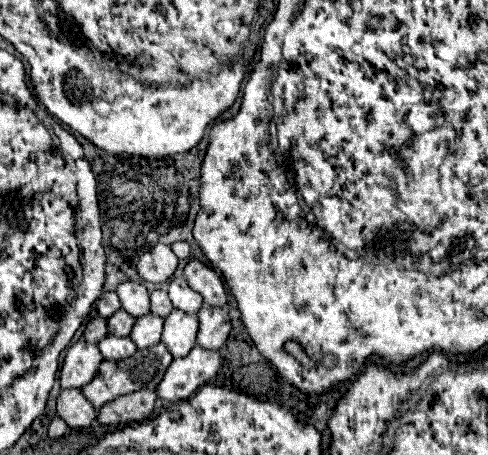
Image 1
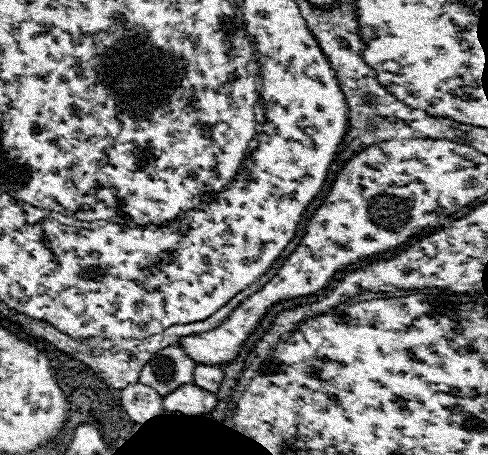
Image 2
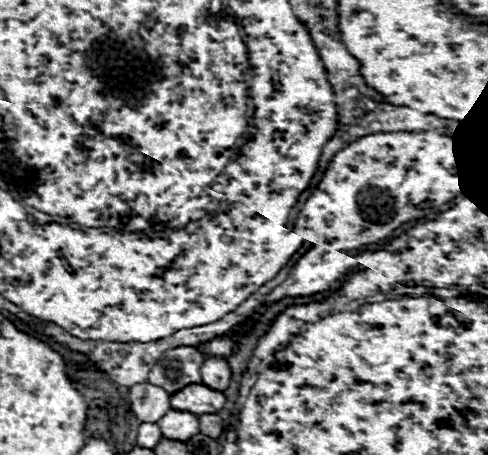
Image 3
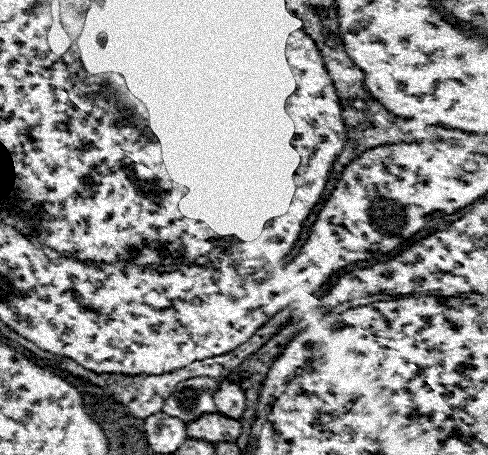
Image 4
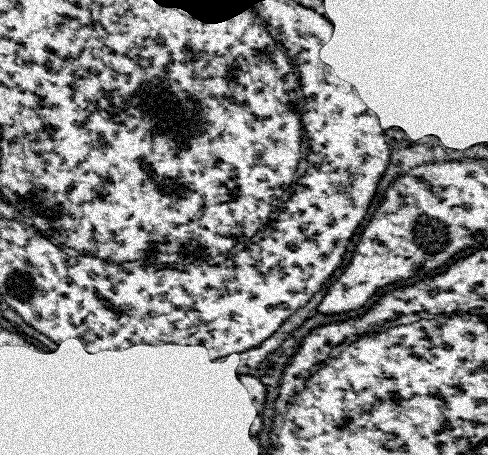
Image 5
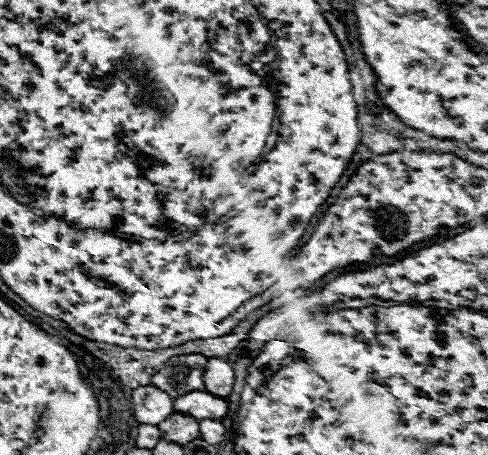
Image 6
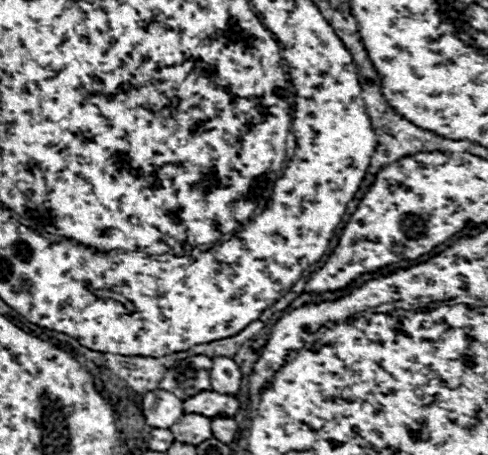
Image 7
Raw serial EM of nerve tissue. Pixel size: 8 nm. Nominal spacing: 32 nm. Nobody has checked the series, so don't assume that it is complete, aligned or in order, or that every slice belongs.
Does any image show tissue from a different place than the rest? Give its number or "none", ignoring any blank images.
1

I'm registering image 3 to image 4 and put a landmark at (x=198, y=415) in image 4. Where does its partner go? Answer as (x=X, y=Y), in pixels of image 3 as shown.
(x=182, y=384)

